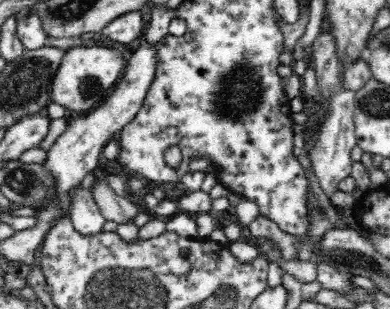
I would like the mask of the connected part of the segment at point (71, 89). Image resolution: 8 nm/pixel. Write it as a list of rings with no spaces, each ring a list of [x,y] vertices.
[[[90,46],[72,48],[65,53],[59,66],[58,78],[54,80],[51,100],[65,108],[80,112],[92,108],[120,81],[126,66],[120,47]]]

